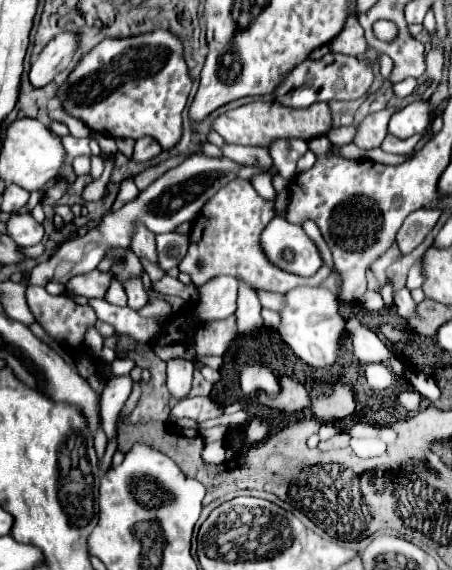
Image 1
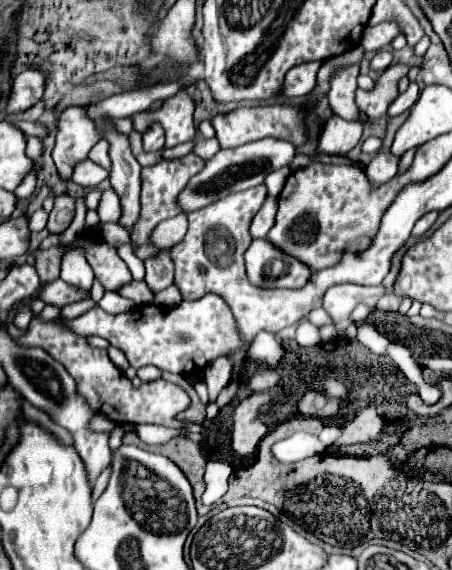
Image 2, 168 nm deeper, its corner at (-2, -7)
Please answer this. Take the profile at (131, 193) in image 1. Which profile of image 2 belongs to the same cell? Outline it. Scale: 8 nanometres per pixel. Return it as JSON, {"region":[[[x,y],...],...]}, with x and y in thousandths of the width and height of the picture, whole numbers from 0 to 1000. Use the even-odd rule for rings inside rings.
{"region":[[[241,230],[232,237],[232,244],[246,251],[246,265],[241,265],[246,282],[250,282],[250,293],[241,304],[246,328],[254,332],[254,339],[263,342],[263,353],[268,353],[263,395],[290,409],[290,402],[294,402],[299,388],[308,388],[308,374],[312,374],[312,353],[308,353],[312,289],[290,272],[281,237]]]}

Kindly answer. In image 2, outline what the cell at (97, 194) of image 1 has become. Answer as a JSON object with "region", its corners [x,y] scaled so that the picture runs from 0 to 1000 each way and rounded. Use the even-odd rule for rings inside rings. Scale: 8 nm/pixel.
{"region":[[[232,244],[215,247],[215,254],[210,254],[210,258],[201,261],[201,268],[197,268],[197,279],[201,279],[206,286],[232,293],[232,296],[243,296],[246,279],[241,279],[241,268],[237,268],[237,247],[232,247]]]}

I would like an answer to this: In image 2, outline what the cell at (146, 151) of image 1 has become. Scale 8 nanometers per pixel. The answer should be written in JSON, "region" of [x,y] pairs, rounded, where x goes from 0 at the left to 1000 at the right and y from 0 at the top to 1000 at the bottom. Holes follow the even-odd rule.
{"region":[[[334,219],[325,233],[316,233],[316,261],[321,265],[356,265],[365,254],[361,226],[352,219]]]}

